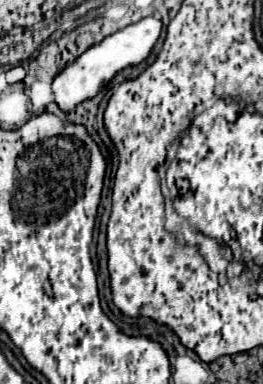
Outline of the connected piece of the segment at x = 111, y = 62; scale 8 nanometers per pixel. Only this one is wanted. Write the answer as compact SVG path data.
M147 16L135 24L129 24L125 30L119 30L111 36L107 36L103 42L95 44L95 48L89 48L83 56L79 56L79 60L75 60L75 64L67 66L55 80L53 80L53 92L55 92L55 102L59 104L59 108L63 112L71 112L77 104L95 98L105 84L109 84L113 80L115 74L119 74L121 70L129 68L129 66L137 66L141 62L145 62L153 50L153 46L157 44L161 36L161 20L157 20L155 16Z

